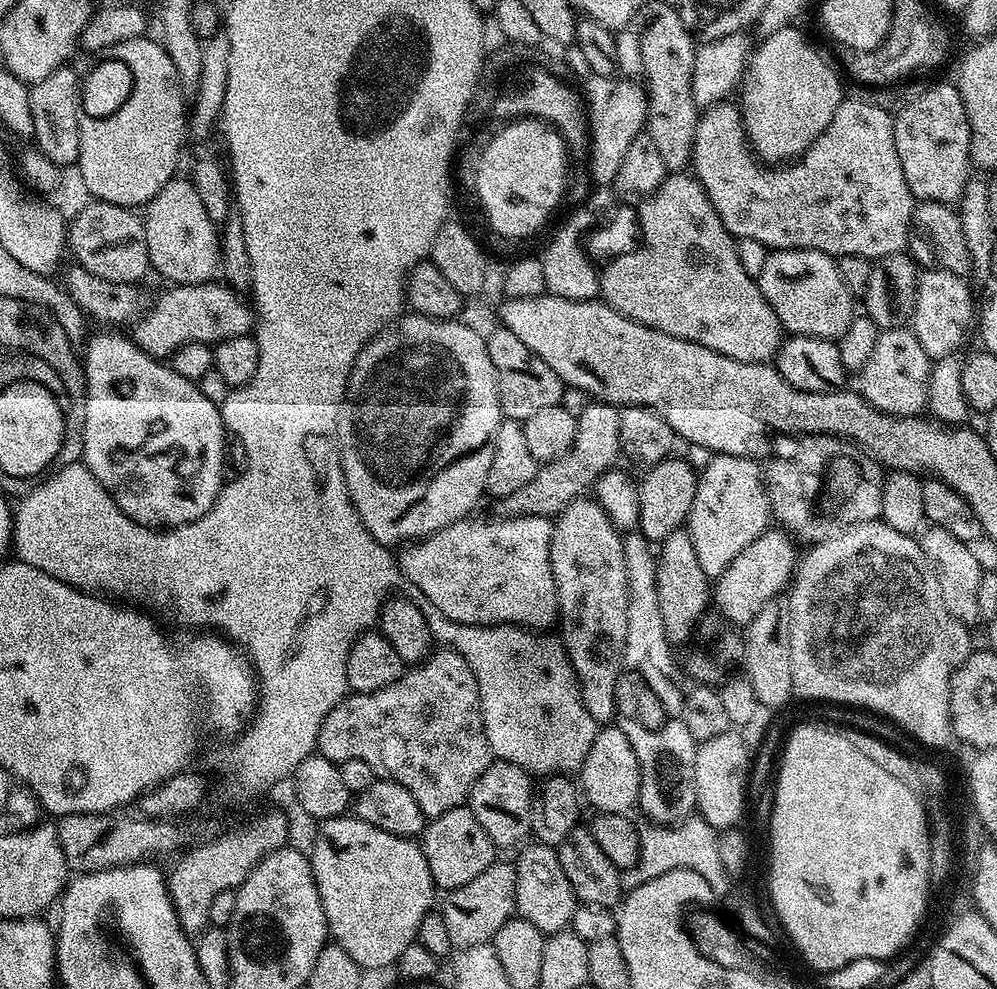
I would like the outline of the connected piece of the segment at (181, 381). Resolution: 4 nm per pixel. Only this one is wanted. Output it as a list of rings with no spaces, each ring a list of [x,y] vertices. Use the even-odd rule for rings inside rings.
[[[116,330],[100,331],[104,332],[98,333],[97,336],[96,333],[89,335],[86,347],[82,352],[86,408],[83,463],[88,465],[96,481],[111,494],[114,502],[118,502],[120,509],[134,522],[145,524],[148,528],[167,530],[183,524],[192,524],[195,520],[202,519],[206,510],[210,510],[210,506],[216,501],[222,481],[225,479],[226,429],[224,420],[220,416],[219,407],[214,402],[210,402],[210,398],[206,398],[206,394],[202,394],[197,381],[189,380],[182,374],[176,373],[173,367],[161,362],[157,357],[147,356],[127,335],[119,336],[116,333],[119,331]]]

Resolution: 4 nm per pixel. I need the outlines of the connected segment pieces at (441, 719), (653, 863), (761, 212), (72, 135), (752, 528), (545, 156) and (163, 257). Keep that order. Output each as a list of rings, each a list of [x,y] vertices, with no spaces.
[[[447,646],[437,647],[431,656],[427,656],[419,664],[411,665],[398,679],[390,682],[390,686],[386,686],[377,692],[352,692],[345,696],[343,700],[339,700],[334,706],[334,710],[330,710],[330,714],[326,714],[316,739],[316,746],[319,755],[326,757],[327,760],[339,762],[350,758],[362,758],[362,762],[367,762],[370,770],[374,770],[379,779],[393,780],[398,782],[398,786],[406,786],[406,790],[410,790],[414,802],[418,802],[418,806],[424,812],[425,817],[428,818],[441,816],[446,814],[446,810],[461,807],[472,795],[472,787],[476,785],[478,778],[482,778],[482,774],[494,759],[494,753],[488,747],[488,739],[484,733],[484,719],[480,713],[480,691],[478,690],[478,682],[474,678],[474,670],[470,670],[470,666],[462,654],[458,654],[453,648]]]
[[[689,818],[682,824],[665,826],[649,823],[640,834],[640,861],[635,868],[629,868],[623,873],[622,884],[625,889],[631,890],[642,886],[642,882],[658,878],[670,870],[694,870],[694,874],[702,874],[706,882],[710,882],[710,890],[717,897],[728,892],[730,877],[721,863],[718,854],[719,835],[717,829],[708,825],[705,820]]]
[[[841,99],[830,126],[826,126],[823,134],[805,150],[803,156],[775,170],[761,163],[752,151],[744,135],[739,107],[732,102],[714,104],[703,109],[697,119],[691,167],[706,190],[718,218],[722,218],[728,233],[737,240],[755,238],[770,250],[813,248],[833,258],[858,254],[873,262],[886,254],[903,252],[908,247],[914,197],[907,188],[898,150],[895,149],[893,117],[886,110],[878,110],[878,106],[870,106],[870,102]]]
[[[65,66],[46,74],[46,78],[30,88],[30,114],[34,114],[35,147],[58,166],[75,165],[80,158],[80,82],[78,72],[76,76],[72,66]]]
[[[719,454],[713,455],[711,459],[712,464],[706,465],[704,472],[702,468],[696,481],[696,493],[686,521],[686,530],[692,536],[702,570],[710,578],[715,578],[721,576],[730,562],[734,562],[734,558],[738,558],[738,554],[742,554],[742,550],[746,550],[746,546],[750,546],[750,542],[754,542],[754,538],[758,538],[769,527],[770,509],[764,474],[755,459]]]
[[[520,118],[515,122],[508,122],[503,125],[504,128],[496,137],[493,138],[489,143],[485,143],[484,153],[481,155],[481,160],[479,162],[479,168],[477,169],[477,186],[474,193],[475,199],[480,199],[480,204],[484,207],[484,216],[488,219],[488,224],[497,232],[500,236],[505,236],[508,240],[524,240],[527,236],[532,236],[548,219],[552,216],[552,211],[559,206],[560,200],[565,199],[566,196],[566,183],[564,184],[564,179],[568,176],[568,160],[570,161],[569,153],[566,151],[566,145],[564,143],[564,138],[561,133],[557,132],[555,128],[549,126],[547,123],[541,122],[535,118]]]
[[[173,178],[154,194],[143,213],[148,247],[149,265],[168,282],[181,284],[206,284],[217,275],[220,263],[220,237],[217,221],[211,220],[202,207],[202,198],[194,190],[191,179]]]

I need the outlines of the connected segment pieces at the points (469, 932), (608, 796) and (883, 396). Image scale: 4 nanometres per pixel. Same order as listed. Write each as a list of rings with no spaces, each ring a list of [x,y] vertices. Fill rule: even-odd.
[[[493,862],[478,874],[478,878],[466,882],[466,886],[451,889],[445,895],[448,897],[444,900],[442,915],[453,949],[495,941],[498,930],[502,930],[507,920],[513,919],[516,911],[516,865],[500,863]]]
[[[604,726],[599,729],[584,759],[584,765],[578,769],[578,784],[582,796],[596,807],[597,813],[628,814],[637,807],[640,799],[640,767],[630,746],[630,738],[622,734],[615,726]]]
[[[911,327],[883,329],[870,359],[858,374],[858,391],[873,407],[886,415],[919,417],[928,406],[932,366],[933,361],[926,350],[922,350],[922,342],[918,342]]]

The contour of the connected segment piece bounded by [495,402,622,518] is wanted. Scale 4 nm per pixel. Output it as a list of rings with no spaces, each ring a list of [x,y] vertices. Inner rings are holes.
[[[589,402],[586,410],[582,410],[582,414],[576,417],[576,440],[572,444],[572,449],[562,458],[551,460],[549,464],[539,465],[534,478],[530,478],[530,482],[526,482],[526,486],[521,486],[519,490],[514,490],[514,494],[499,497],[495,501],[495,515],[500,518],[507,518],[509,516],[546,516],[555,518],[566,510],[566,506],[570,506],[575,500],[581,499],[587,493],[584,491],[587,488],[589,491],[596,481],[600,479],[602,473],[609,471],[622,456],[620,443],[618,442],[619,417],[620,413],[617,405]]]

